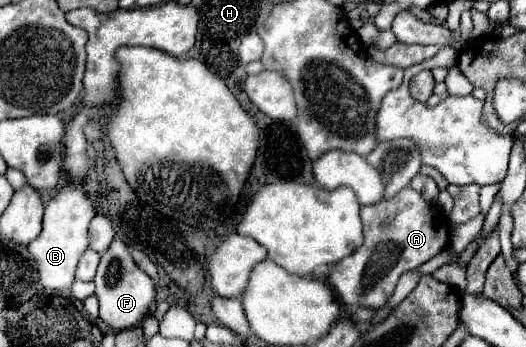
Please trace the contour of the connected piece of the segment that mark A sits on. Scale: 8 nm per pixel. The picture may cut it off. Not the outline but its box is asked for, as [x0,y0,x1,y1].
[330,187,450,307]

